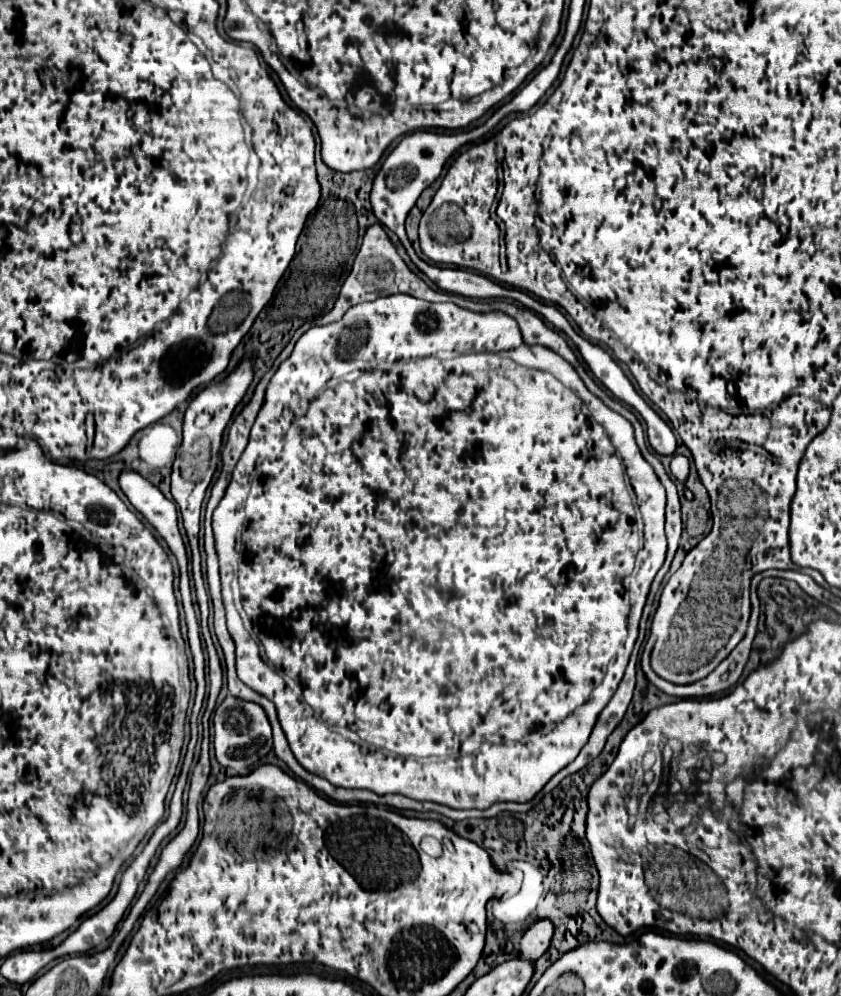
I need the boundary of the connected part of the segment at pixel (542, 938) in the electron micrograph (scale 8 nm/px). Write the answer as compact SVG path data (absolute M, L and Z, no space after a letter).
M542 919L538 923L534 923L520 941L520 953L518 957L524 961L534 963L536 959L542 957L542 953L548 949L552 939L552 923L548 923L548 919Z

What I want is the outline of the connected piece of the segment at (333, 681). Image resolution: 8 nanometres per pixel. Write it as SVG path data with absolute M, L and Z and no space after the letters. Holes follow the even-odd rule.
M398 293L398 295L390 295L390 297L380 297L380 299L376 299L376 301L370 301L370 303L360 303L360 305L356 305L356 307L350 307L350 309L348 309L348 311L346 311L346 313L344 313L344 317L342 317L342 319L340 319L340 321L334 321L334 323L328 323L328 325L316 325L316 327L312 327L312 329L308 329L308 331L306 331L306 333L304 333L304 335L302 335L302 337L300 337L300 339L298 339L298 341L296 341L296 347L294 347L294 351L292 351L292 355L290 355L290 357L288 357L288 359L286 359L286 361L282 361L282 363L280 363L280 367L278 367L278 371L276 371L276 373L274 373L274 377L272 377L272 379L270 379L270 383L268 383L268 389L266 389L266 399L264 399L264 405L262 405L262 407L260 407L260 411L258 411L258 417L256 417L256 421L254 421L254 425L252 425L252 431L250 431L250 441L248 441L248 447L246 447L246 449L244 449L244 453L242 453L242 455L240 455L240 459L238 459L238 463L236 463L236 467L234 467L234 473L232 473L232 481L230 481L230 485L228 485L228 489L226 489L226 493L224 493L224 497L222 497L222 501L220 501L220 503L218 503L218 507L216 507L216 509L214 509L214 517L212 517L212 527L214 527L214 539L216 539L216 553L218 553L218 559L220 559L220 577L222 577L222 601L224 601L224 609L226 609L226 613L228 613L228 631L230 631L230 635L232 635L232 639L234 639L234 643L236 643L236 671L238 671L238 677L240 677L240 679L242 679L242 681L244 681L244 683L246 683L246 685L248 685L248 687L252 687L252 689L254 689L254 691L258 691L258 693L262 693L262 695L266 695L266 697L268 697L268 699L270 699L270 701L272 701L272 703L274 703L274 705L276 705L276 711L278 711L278 721L280 721L280 725L282 725L282 731L284 731L284 735L286 735L286 739L288 739L288 743L290 743L290 749L292 749L292 753L294 753L294 757L296 757L296 759L298 759L298 763L300 763L300 765L302 765L302 767L304 767L304 769L308 769L308 771L312 771L312 773L316 773L316 775L322 775L322 777L324 777L324 779L328 779L328 781L330 781L330 783L332 783L332 785L336 785L336 787L352 787L352 789L370 789L370 791L374 791L374 793L376 793L376 791L384 791L384 795L386 795L386 793L400 793L400 795L406 795L406 797L412 797L412 799L424 799L424 801L436 801L436 803L442 803L442 805L448 805L448 807L452 807L452 809L486 809L486 807L490 807L490 805L492 805L492 803L496 803L496 801L518 801L518 803L524 803L524 801L530 801L530 799L532 799L532 797L534 797L534 795L536 795L536 793L538 793L538 791L540 791L540 789L542 789L542 787L544 787L544 785L546 785L546 783L548 783L548 779L550 779L550 777L552 777L552 775L556 775L556 773L558 773L558 771L560 771L560 769L562 769L562 767L566 767L566 765L568 765L568 763L570 763L570 761L574 761L574 759L576 759L576 755L578 755L578 753L580 753L580 749L582 749L582 747L584 747L584 745L586 745L586 741L588 741L588 735L590 735L590 731L592 731L592 727L594 727L594 723L596 723L596 717L598 717L598 713L600 713L600 711L602 711L602 709L604 709L604 705L606 705L606 703L608 703L608 699L610 699L610 697L612 697L612 695L614 695L614 691L616 691L616 687L618 687L618 683L620 683L620 679L622 679L622 675L624 675L624 669L626 669L626 665L628 665L628 659L630 659L630 653L632 653L632 647L634 647L634 641L636 641L636 640L637 640L637 637L638 637L638 633L639 633L639 632L638 632L638 630L639 630L639 623L640 623L640 620L641 620L641 616L642 616L642 612L643 612L643 608L644 608L644 606L645 606L645 603L646 603L646 599L647 599L647 596L648 596L648 594L649 594L649 591L650 591L650 587L651 587L651 584L652 584L652 582L653 582L653 580L654 580L654 578L655 578L655 576L656 576L656 573L658 573L658 571L659 571L659 569L660 569L660 567L662 567L662 563L664 563L664 557L666 557L666 534L665 534L665 508L666 508L666 492L665 492L665 489L664 489L664 487L662 487L662 483L660 483L660 481L658 481L658 477L656 477L656 473L654 473L654 469L652 469L652 467L650 467L650 465L648 465L648 463L646 463L646 459L644 459L644 457L642 457L642 453L640 453L640 449L638 449L638 447L636 447L636 441L634 441L634 429L632 429L632 425L630 425L630 423L628 423L628 421L626 421L626 419L624 419L624 417L622 417L622 415L620 415L620 413L616 413L616 411L612 411L612 409L610 409L610 407L606 407L606 405L604 405L604 403L602 403L602 401L600 401L600 399L598 399L598 397L594 397L594 395L592 395L592 393L590 393L590 391L588 391L588 389L586 389L586 387L584 387L584 383L582 383L582 379L580 379L580 377L579 377L579 375L578 375L578 373L576 373L576 370L575 370L575 369L574 369L574 367L572 367L572 365L570 365L570 363L568 363L568 362L567 362L567 361L566 361L566 360L564 360L564 359L563 359L563 358L562 358L562 357L560 357L560 356L559 356L559 355L558 355L558 354L557 354L557 353L555 353L555 352L554 352L554 351L552 351L552 350L551 350L551 349L548 349L548 348L547 348L547 347L544 347L544 346L541 346L541 345L528 345L528 344L526 344L526 343L524 343L524 341L523 341L523 338L522 338L522 335L520 335L520 329L518 329L518 323L516 323L516 321L514 321L514 319L512 319L512 317L510 317L510 315L506 315L506 313L502 313L502 311L490 311L490 313L474 313L474 311L468 311L468 309L462 309L462 307L458 307L458 305L454 305L454 303L428 303L428 301L422 301L422 299L416 299L416 297L412 297L412 295L404 295L404 293ZM234 605L235 605L235 607L236 607L236 609L237 609L237 610L238 610L238 611L239 611L239 613L240 613L240 615L241 615L241 617L242 617L242 619L243 619L243 622L244 622L244 625L245 625L245 626L246 626L246 627L247 627L247 628L248 628L248 627L252 627L252 626L251 626L251 625L254 625L254 635L256 635L256 637L258 637L258 639L260 639L260 643L261 643L261 644L262 644L262 647L263 647L263 651L266 651L266 657L268 657L268 661L270 661L270 671L272 671L272 673L274 673L274 675L268 675L268 663L266 663L266 661L262 661L262 657L260 657L260 653L258 653L258 647L256 647L256 641L254 641L254 637L252 637L252 635L250 635L250 633L248 633L248 631L246 631L246 629L244 629L244 625L242 625L242 619L240 619L240 617L238 617L238 611L236 611L236 609L234 609Z

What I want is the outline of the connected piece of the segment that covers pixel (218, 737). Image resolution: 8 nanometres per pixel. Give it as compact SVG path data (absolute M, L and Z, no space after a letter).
M228 695L214 709L214 749L222 767L230 767L236 773L246 773L254 763L260 761L262 755L272 749L272 729L264 709L256 703Z

